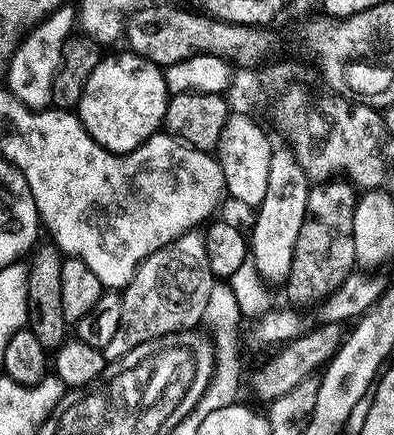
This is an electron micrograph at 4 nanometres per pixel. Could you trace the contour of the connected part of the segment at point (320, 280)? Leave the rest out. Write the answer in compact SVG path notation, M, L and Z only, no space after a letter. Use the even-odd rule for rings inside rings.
M329 180L311 187L305 222L293 250L292 271L286 279L288 298L293 307L319 307L353 273L354 208L358 194L347 180Z

